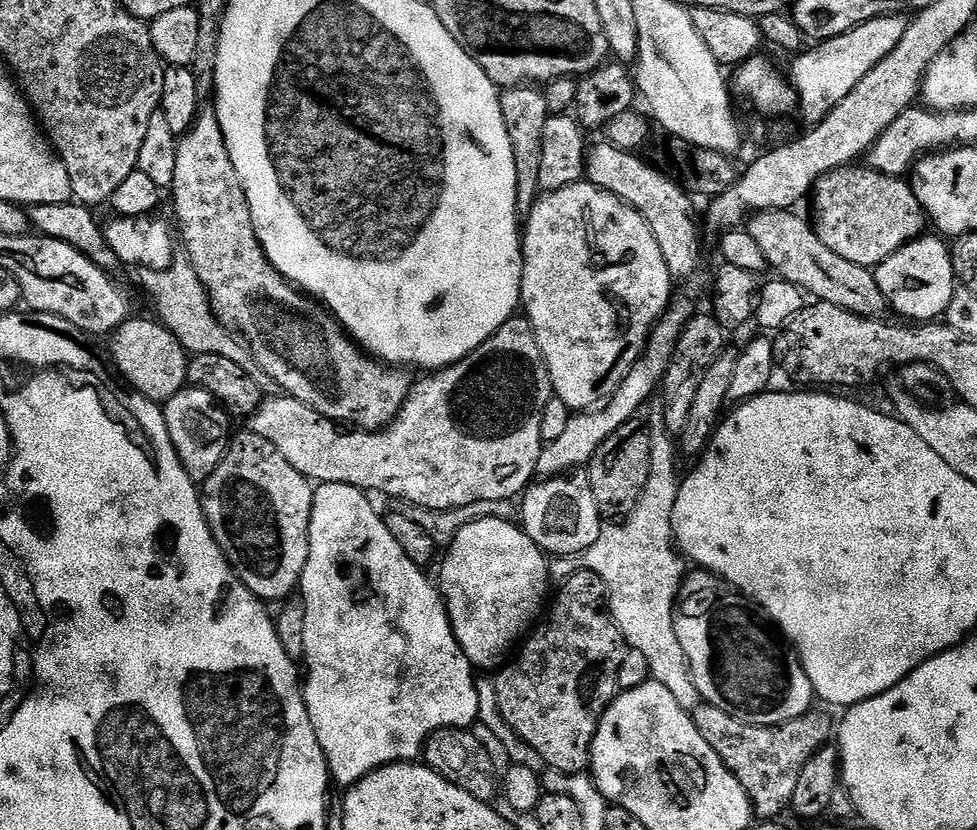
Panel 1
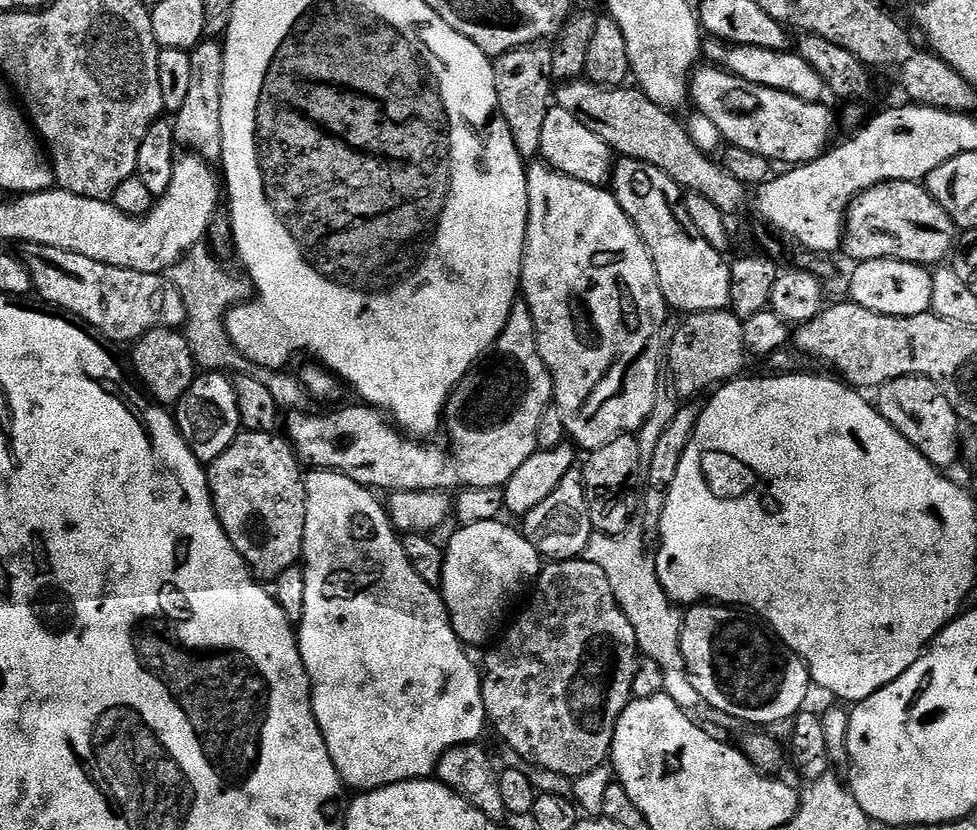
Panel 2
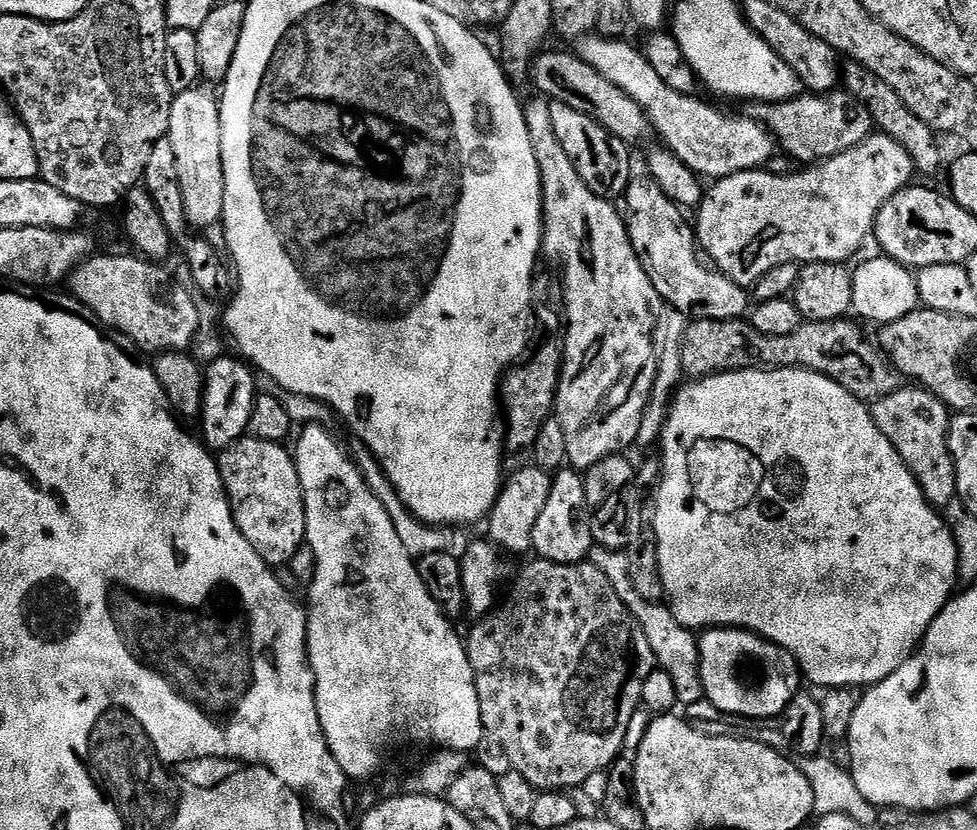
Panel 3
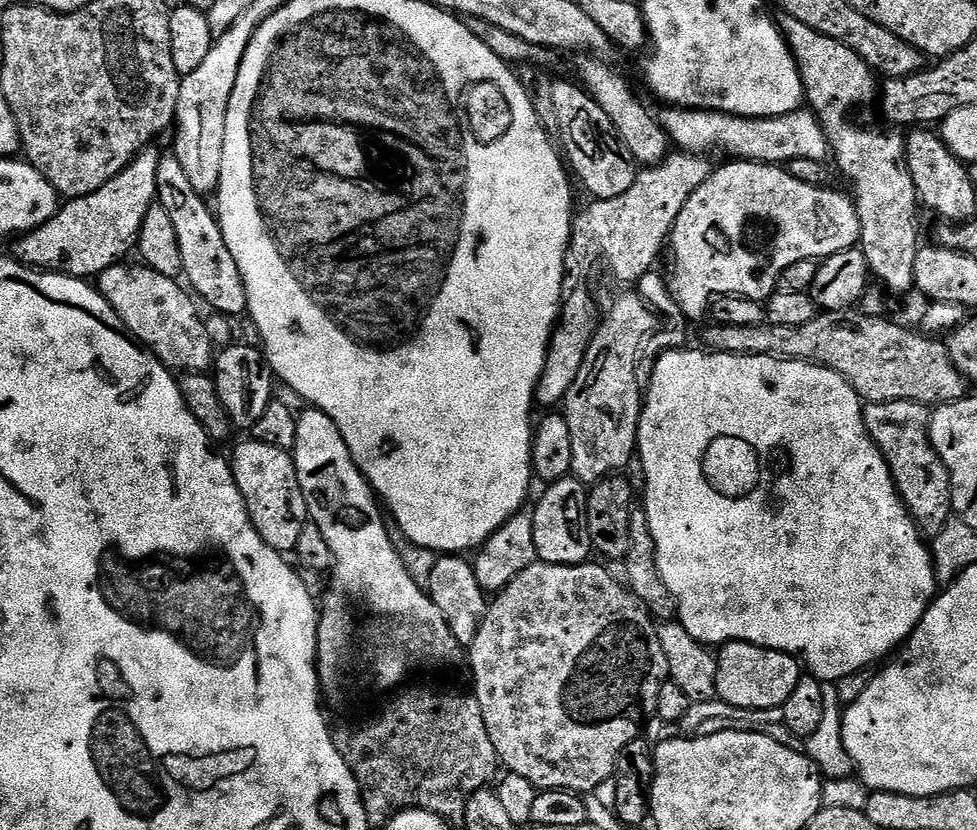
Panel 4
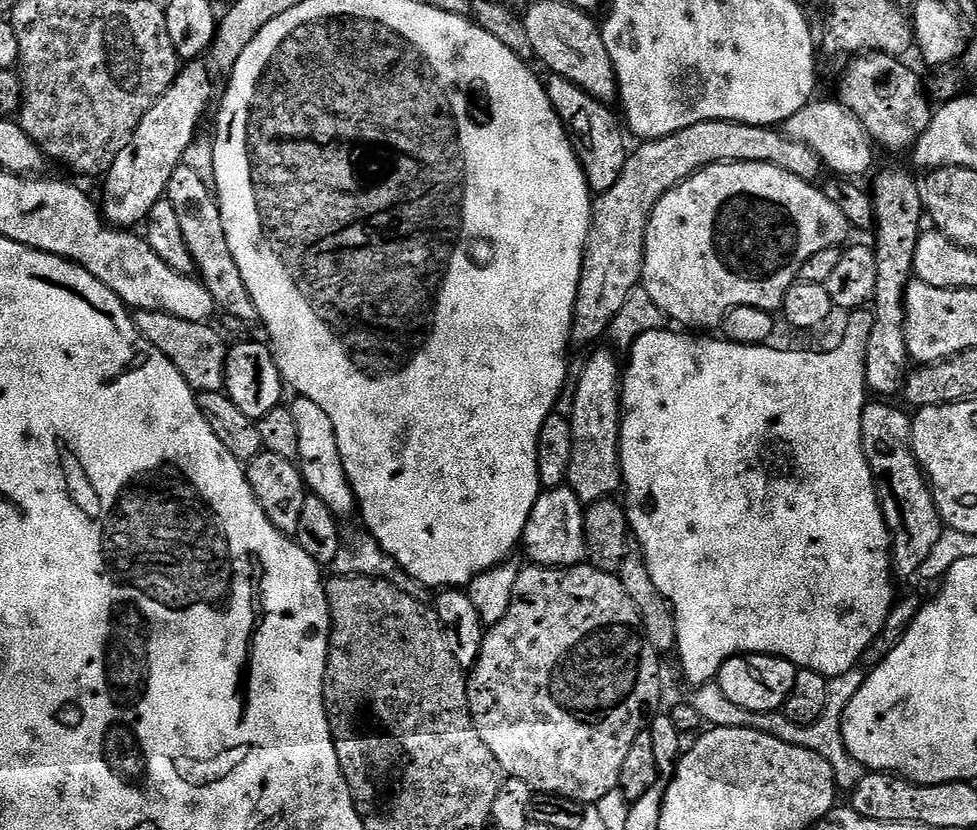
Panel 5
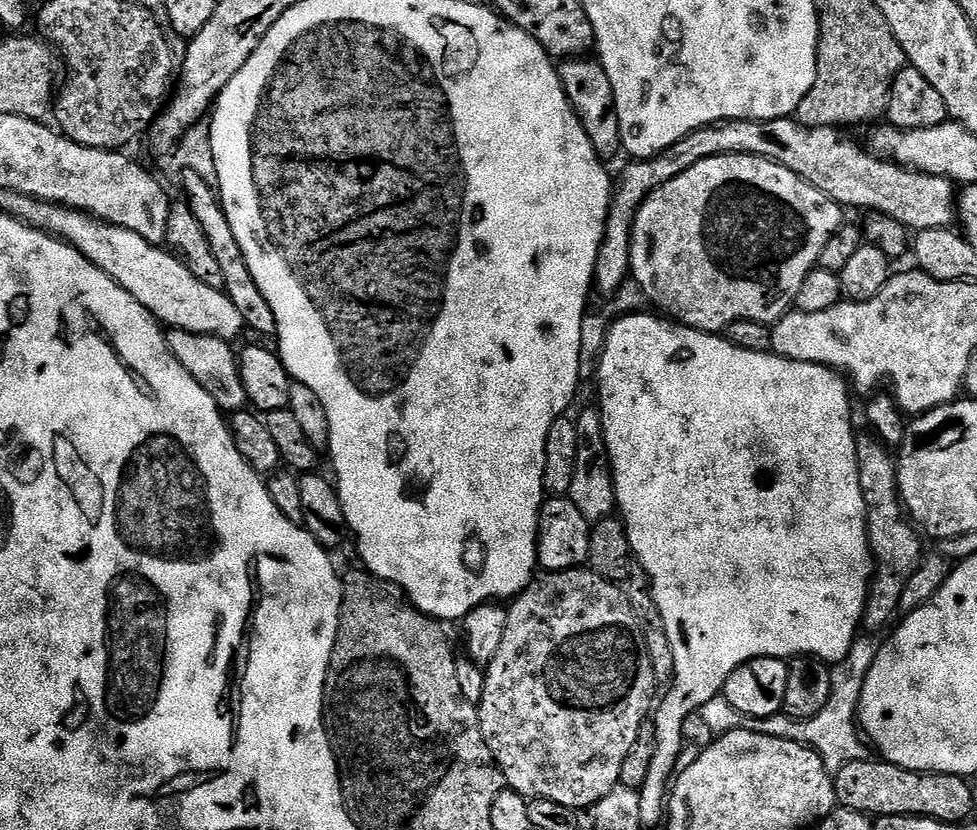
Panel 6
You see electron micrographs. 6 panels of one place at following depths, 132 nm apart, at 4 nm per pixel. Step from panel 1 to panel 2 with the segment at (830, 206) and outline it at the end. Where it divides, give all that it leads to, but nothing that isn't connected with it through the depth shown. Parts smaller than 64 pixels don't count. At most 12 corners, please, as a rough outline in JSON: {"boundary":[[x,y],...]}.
{"boundary":[[923,183],[848,207],[843,255],[936,266],[958,229]]}

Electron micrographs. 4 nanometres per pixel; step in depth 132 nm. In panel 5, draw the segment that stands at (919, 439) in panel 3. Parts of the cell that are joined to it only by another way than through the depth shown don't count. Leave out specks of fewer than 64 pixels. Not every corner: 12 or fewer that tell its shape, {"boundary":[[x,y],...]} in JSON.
{"boundary":[[865,403],[862,450],[897,577],[920,576],[944,519],[912,416]]}

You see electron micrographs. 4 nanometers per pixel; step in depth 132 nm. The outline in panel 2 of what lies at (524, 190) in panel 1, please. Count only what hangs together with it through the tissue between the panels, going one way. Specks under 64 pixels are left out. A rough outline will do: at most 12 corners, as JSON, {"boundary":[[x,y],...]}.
{"boundary":[[552,53],[495,57],[498,106],[523,160],[535,161],[554,104]]}

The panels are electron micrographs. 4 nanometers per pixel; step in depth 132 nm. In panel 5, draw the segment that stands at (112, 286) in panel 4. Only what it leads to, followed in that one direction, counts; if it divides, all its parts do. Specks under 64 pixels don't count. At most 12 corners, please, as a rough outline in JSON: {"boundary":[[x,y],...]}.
{"boundary":[[135,313],[192,391],[224,392],[229,345],[211,323]]}

